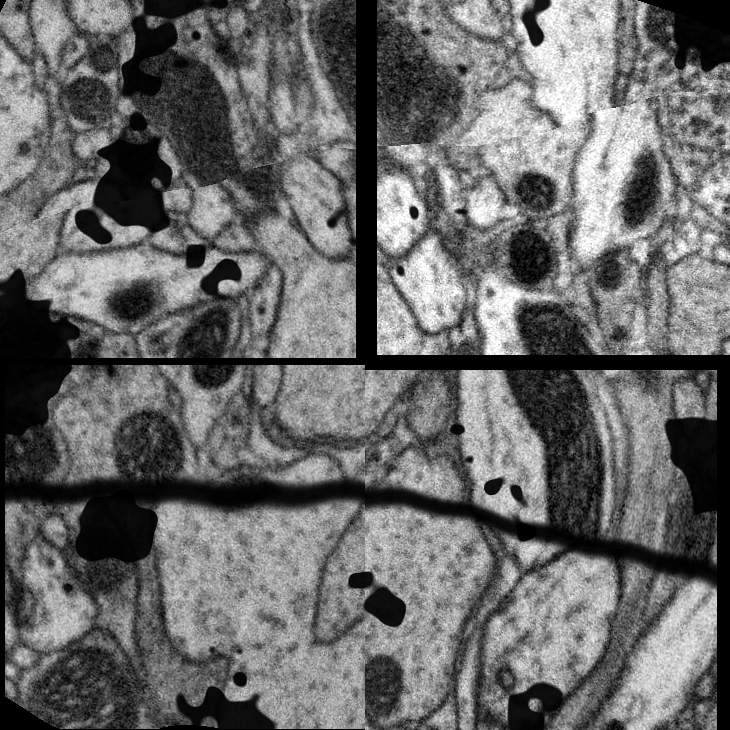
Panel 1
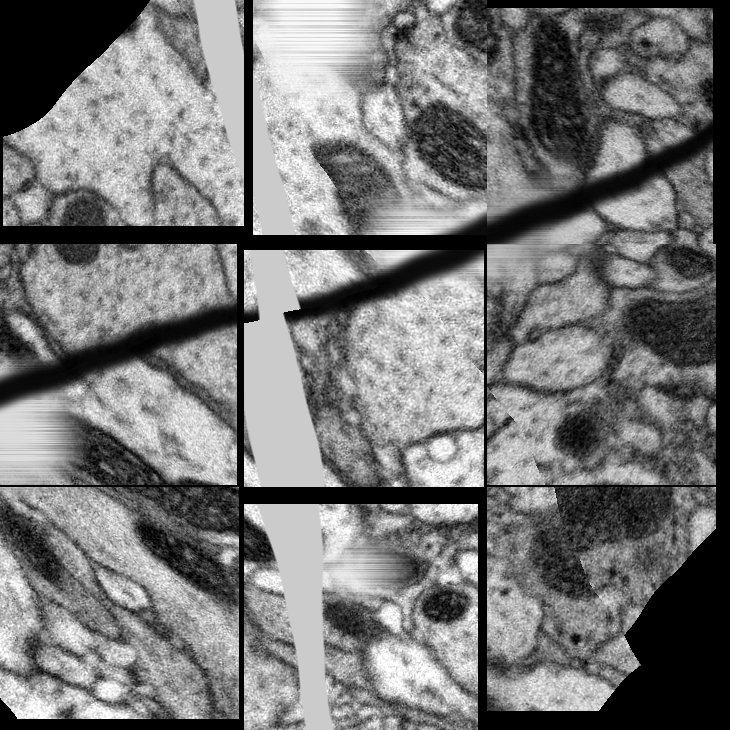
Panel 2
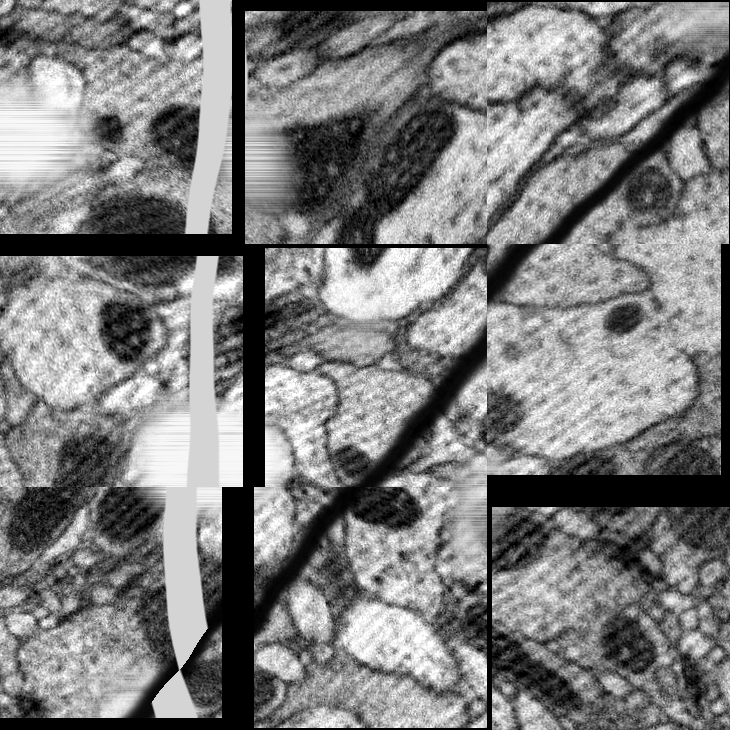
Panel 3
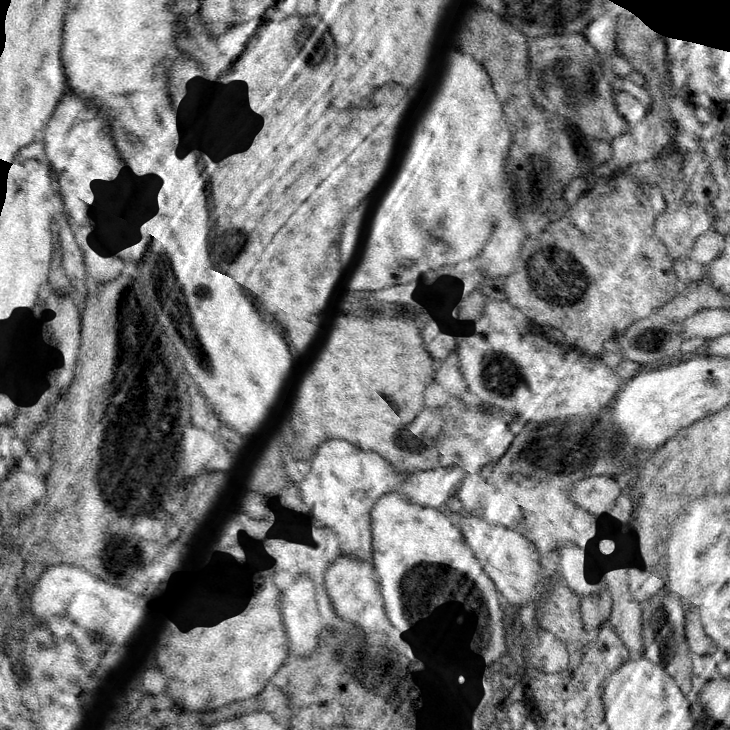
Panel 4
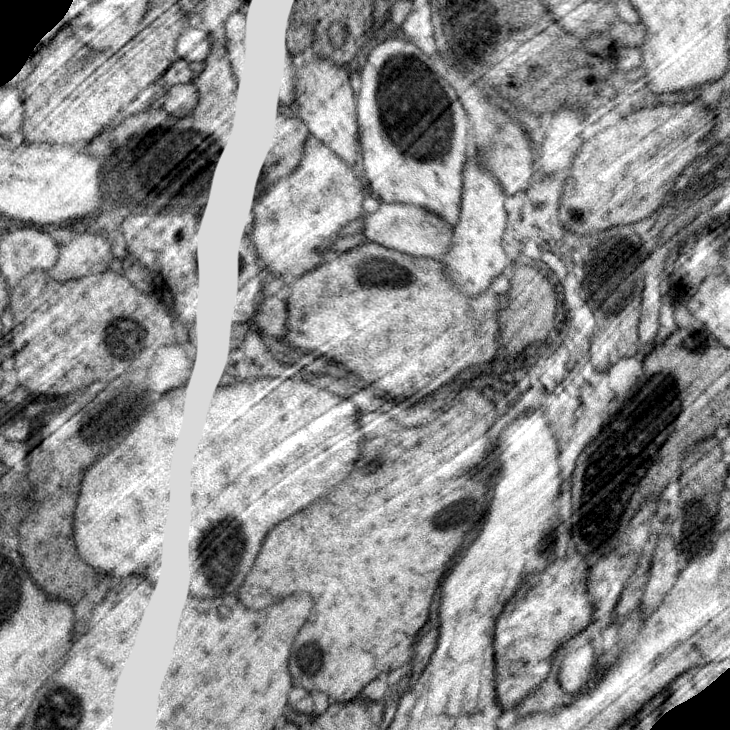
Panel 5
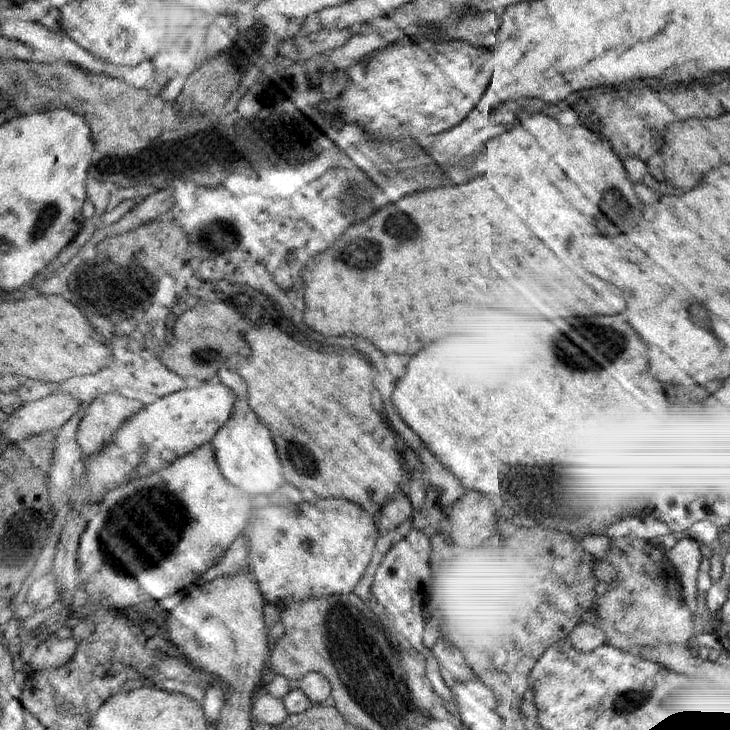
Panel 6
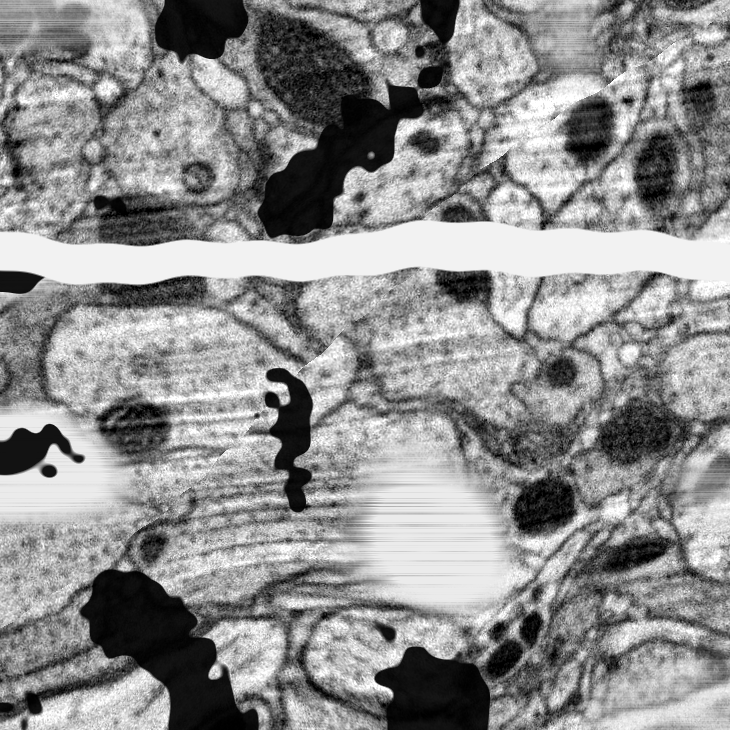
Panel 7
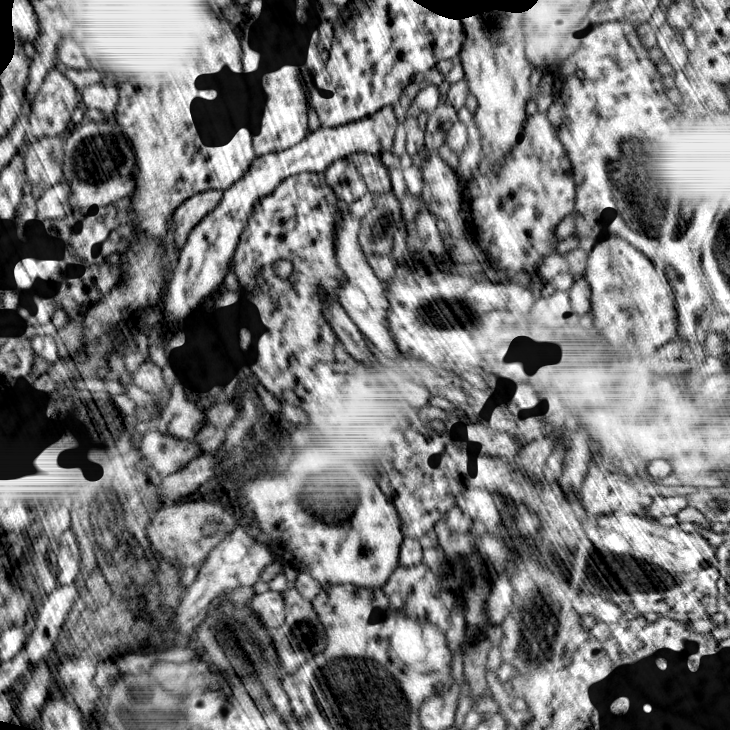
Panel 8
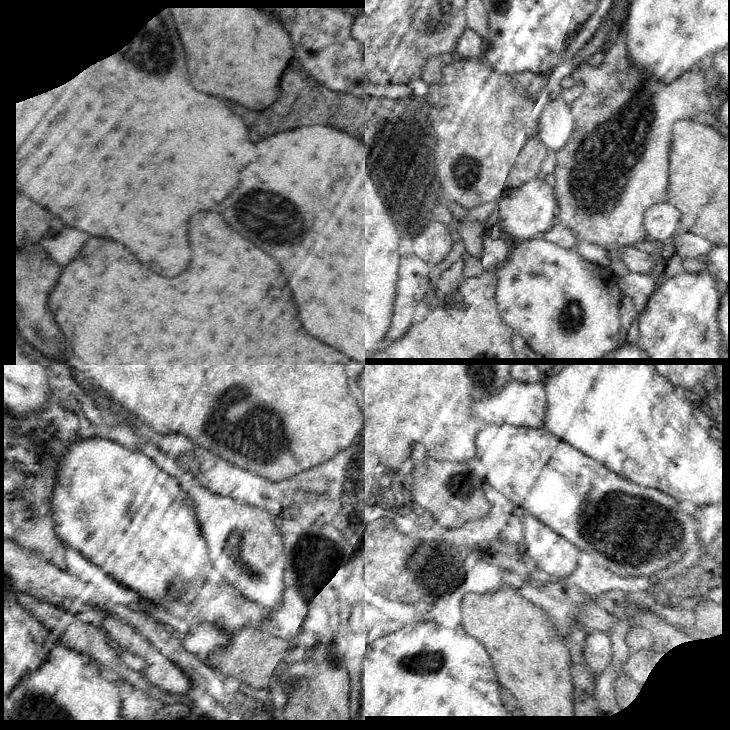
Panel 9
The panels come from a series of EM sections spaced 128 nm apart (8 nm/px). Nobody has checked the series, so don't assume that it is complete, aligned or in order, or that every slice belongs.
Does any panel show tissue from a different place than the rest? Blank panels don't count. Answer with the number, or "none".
8

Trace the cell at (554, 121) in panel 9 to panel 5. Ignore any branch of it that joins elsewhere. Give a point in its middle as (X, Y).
(17, 254)

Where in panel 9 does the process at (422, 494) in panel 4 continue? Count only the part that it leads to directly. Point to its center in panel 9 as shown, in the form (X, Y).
(517, 402)

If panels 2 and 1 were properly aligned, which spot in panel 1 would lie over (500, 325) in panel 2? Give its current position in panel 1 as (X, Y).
(303, 261)

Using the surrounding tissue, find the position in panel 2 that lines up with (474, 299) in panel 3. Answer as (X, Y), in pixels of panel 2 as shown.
(191, 352)

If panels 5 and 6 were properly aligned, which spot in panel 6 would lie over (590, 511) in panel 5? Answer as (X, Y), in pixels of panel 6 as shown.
(319, 132)

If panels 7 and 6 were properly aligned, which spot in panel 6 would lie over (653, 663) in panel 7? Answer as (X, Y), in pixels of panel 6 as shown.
(125, 40)

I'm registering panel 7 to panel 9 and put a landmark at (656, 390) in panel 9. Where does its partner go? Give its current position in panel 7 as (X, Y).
(534, 97)

